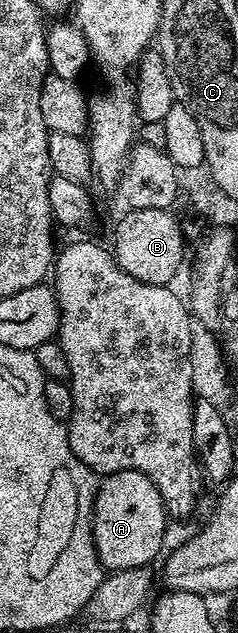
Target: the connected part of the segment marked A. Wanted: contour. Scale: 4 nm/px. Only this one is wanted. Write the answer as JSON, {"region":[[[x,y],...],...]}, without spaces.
{"region":[[[120,471],[101,478],[98,495],[94,499],[92,528],[94,546],[102,568],[135,569],[141,565],[149,566],[150,560],[162,549],[162,540],[166,537],[168,514],[162,502],[156,483],[140,471]]]}

